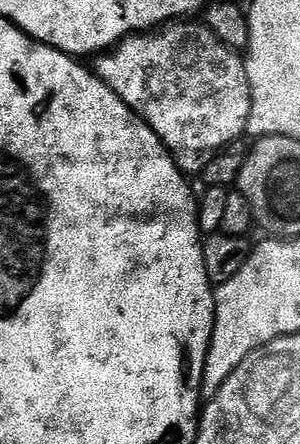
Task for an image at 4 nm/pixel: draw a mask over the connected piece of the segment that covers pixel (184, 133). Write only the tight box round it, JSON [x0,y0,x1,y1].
[95,22,251,174]

